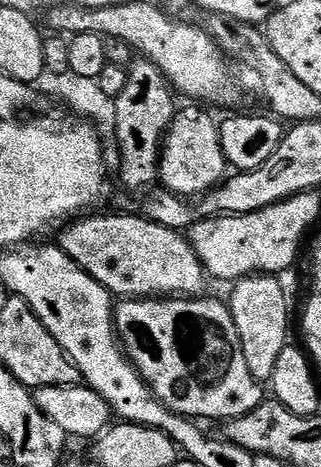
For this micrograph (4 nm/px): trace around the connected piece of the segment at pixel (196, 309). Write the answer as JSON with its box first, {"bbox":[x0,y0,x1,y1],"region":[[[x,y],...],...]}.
{"bbox":[115,294,264,420],"region":[[[204,294],[194,298],[127,298],[115,308],[115,331],[123,351],[131,359],[141,378],[153,390],[153,394],[171,412],[178,416],[203,420],[236,420],[263,403],[264,385],[249,374],[245,366],[245,354],[241,350],[241,338],[231,317],[230,307],[219,300],[210,300]]]}

